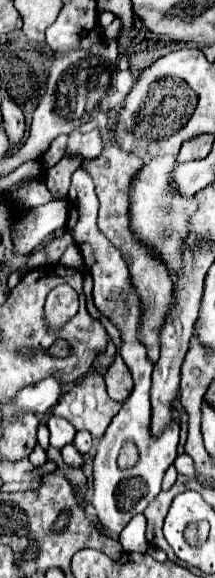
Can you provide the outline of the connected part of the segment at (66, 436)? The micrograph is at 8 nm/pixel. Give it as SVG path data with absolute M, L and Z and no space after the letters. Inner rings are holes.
M51 415L47 427L51 431L51 447L55 447L55 449L63 449L65 445L69 445L77 433L75 427L67 419L61 419L55 415Z

